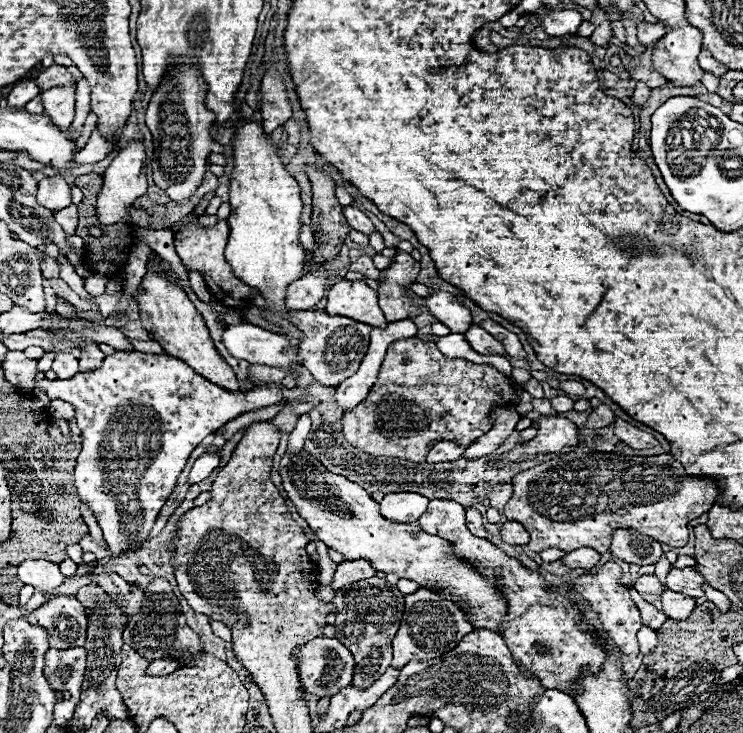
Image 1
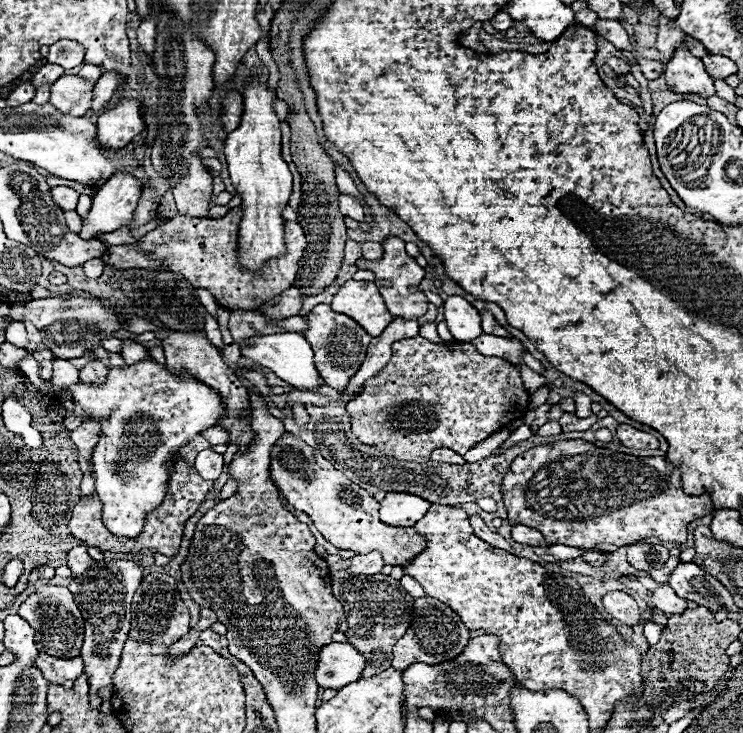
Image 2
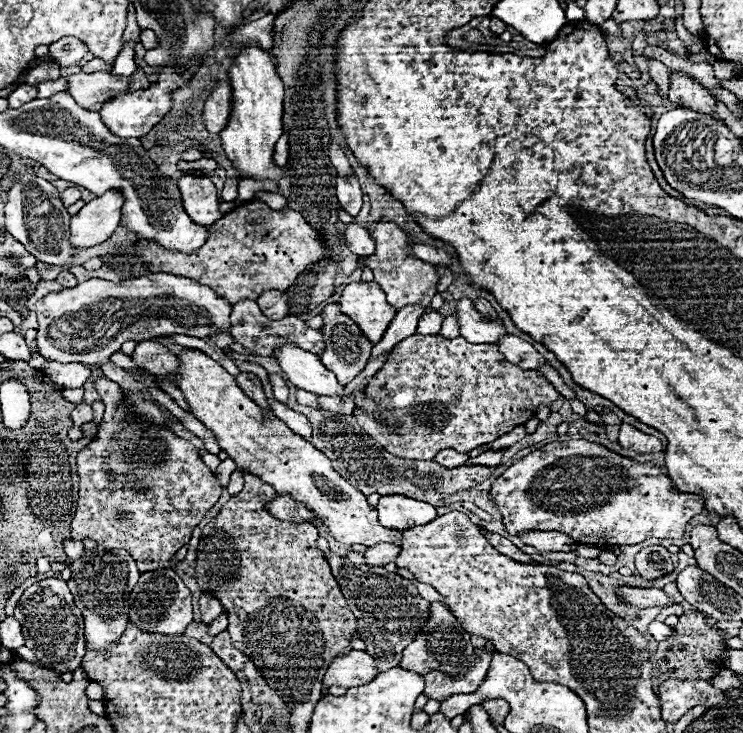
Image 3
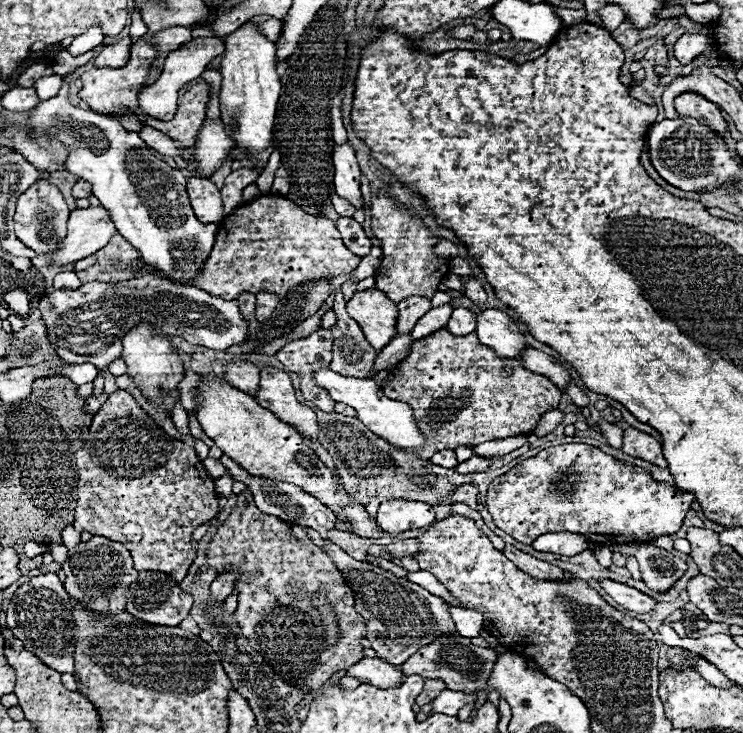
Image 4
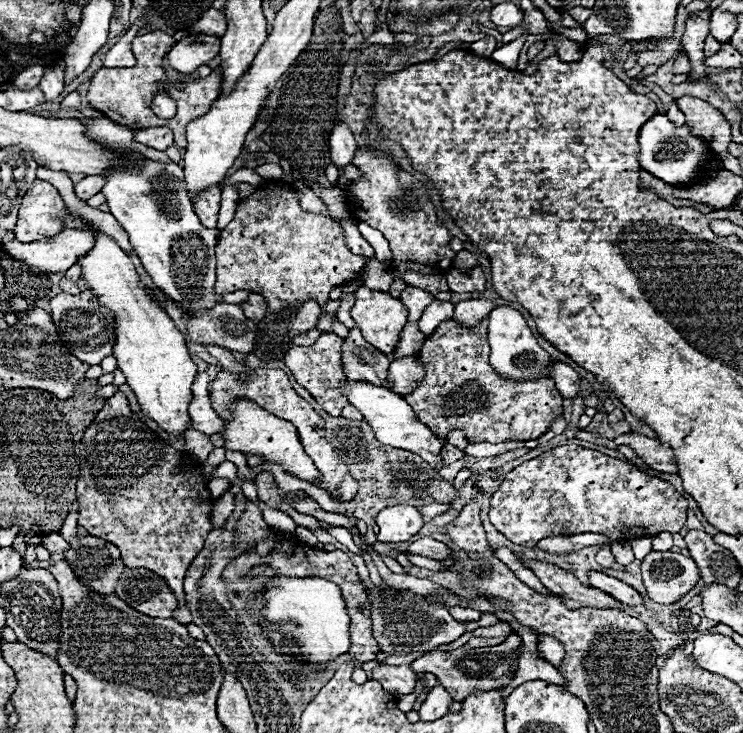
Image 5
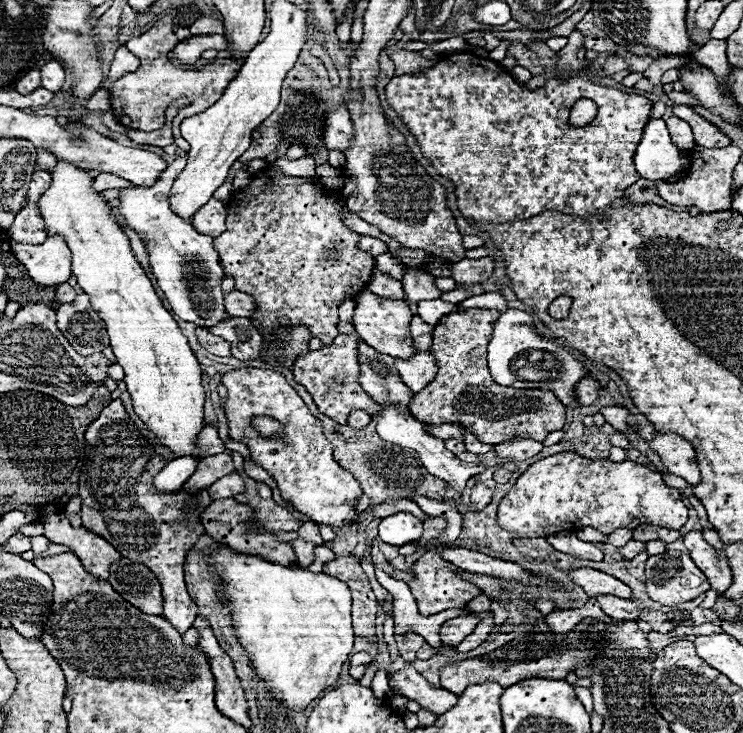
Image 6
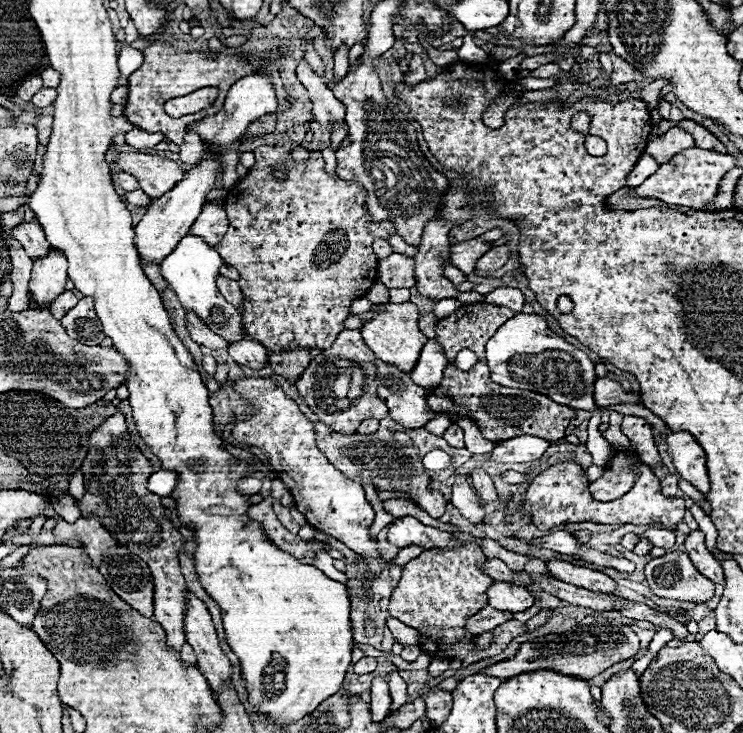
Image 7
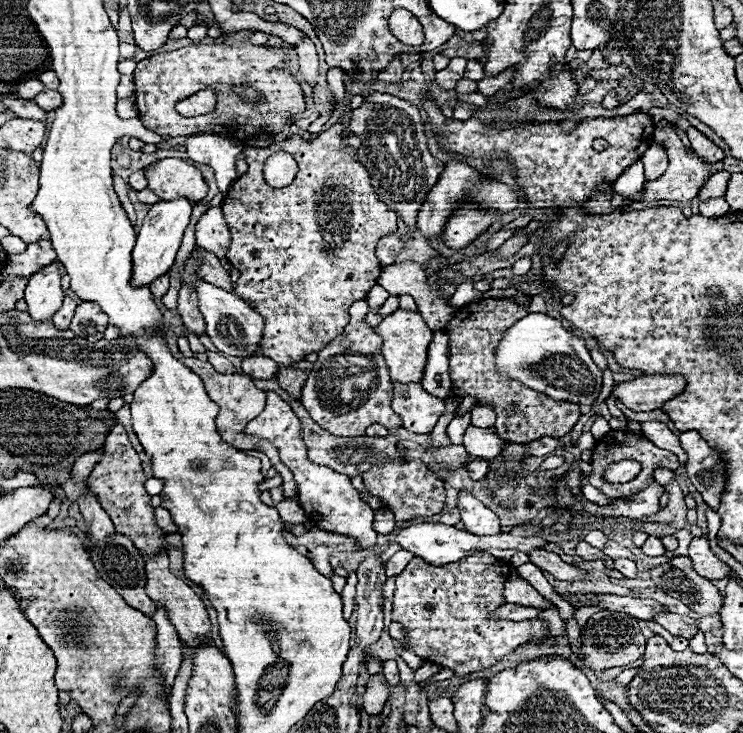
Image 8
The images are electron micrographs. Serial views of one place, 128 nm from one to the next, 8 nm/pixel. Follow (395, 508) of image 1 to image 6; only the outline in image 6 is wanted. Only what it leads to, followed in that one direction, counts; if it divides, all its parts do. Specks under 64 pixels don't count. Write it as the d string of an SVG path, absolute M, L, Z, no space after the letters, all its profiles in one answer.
M398 512L398 514L386 516L378 526L378 538L392 546L414 542L420 536L422 536L422 520L418 520L410 512Z

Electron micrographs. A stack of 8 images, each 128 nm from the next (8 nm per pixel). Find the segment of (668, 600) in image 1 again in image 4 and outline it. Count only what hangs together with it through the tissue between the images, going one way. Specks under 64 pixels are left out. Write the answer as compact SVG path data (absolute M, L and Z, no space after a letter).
M602 580L600 584L618 604L622 604L624 608L628 608L632 612L646 614L656 606L654 598L642 594L640 590L636 590L632 586L626 586L626 584L620 584L620 582L614 582L614 580Z

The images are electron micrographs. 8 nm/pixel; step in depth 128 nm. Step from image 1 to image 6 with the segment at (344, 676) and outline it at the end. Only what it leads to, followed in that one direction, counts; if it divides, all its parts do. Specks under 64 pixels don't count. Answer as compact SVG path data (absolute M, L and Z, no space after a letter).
M408 664L402 670L396 670L388 674L390 688L408 700L416 700L422 708L434 712L436 716L444 714L446 710L454 708L458 702L458 696L444 690L444 688L434 688L426 678L422 678L412 664Z

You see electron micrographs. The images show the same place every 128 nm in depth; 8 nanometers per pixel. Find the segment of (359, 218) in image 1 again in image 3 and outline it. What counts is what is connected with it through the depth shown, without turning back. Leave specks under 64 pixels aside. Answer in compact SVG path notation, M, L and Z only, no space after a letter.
M350 176L348 180L344 178L338 178L338 184L336 184L336 196L338 196L338 202L340 206L356 216L362 208L362 192L360 192L360 184L356 180L356 176Z

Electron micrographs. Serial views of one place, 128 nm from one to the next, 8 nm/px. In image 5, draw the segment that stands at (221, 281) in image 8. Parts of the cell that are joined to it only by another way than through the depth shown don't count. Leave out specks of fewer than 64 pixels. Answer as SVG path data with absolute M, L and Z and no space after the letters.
M250 294L248 302L242 304L242 310L244 310L246 318L250 318L250 320L254 320L254 322L260 322L260 320L266 316L268 304L266 304L266 300L264 300L260 294Z

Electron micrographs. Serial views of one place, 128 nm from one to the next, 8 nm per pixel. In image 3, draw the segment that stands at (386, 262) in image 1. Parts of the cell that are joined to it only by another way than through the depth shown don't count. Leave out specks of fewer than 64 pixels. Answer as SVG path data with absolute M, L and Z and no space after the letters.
M354 222L346 226L346 244L358 256L372 256L374 254L374 240L372 240L370 232Z

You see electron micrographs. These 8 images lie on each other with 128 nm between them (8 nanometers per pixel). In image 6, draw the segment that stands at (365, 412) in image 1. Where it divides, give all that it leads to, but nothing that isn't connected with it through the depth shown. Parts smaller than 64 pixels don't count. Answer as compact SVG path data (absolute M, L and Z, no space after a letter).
M466 310L448 314L436 324L430 352L436 358L438 374L426 388L412 396L410 412L416 420L430 426L460 424L484 444L500 444L518 436L544 442L550 432L562 430L566 420L564 404L550 390L518 390L492 380L486 366L486 346L492 334L492 322L498 316L500 312L496 310Z

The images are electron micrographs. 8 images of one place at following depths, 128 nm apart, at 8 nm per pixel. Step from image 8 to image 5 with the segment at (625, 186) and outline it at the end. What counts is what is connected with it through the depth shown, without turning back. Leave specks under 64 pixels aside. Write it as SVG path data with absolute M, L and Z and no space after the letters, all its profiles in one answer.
M662 114L650 118L640 130L640 166L672 186L698 182L698 178L702 178L702 166L706 166L706 162L710 162L714 156L716 154L710 150L710 146L692 134L688 124L676 126Z

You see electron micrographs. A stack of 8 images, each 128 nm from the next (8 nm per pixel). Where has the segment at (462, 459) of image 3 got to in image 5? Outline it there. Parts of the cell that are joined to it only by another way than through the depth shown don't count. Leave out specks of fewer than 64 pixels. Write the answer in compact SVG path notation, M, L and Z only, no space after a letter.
M446 444L446 446L442 448L442 464L444 464L444 466L450 466L452 462L456 462L456 460L460 460L460 458L464 458L464 452L462 452L460 448L456 448L456 446L452 446L452 444Z

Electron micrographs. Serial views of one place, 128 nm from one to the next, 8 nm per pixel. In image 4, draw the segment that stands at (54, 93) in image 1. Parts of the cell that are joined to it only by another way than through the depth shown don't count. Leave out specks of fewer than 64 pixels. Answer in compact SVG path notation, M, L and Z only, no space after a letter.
M148 38L138 40L132 44L130 60L124 68L92 68L84 74L80 74L82 88L78 92L78 98L82 98L92 110L98 110L102 114L118 114L118 112L136 112L138 110L138 94L146 86L148 70L152 60L156 58L158 50L150 44Z

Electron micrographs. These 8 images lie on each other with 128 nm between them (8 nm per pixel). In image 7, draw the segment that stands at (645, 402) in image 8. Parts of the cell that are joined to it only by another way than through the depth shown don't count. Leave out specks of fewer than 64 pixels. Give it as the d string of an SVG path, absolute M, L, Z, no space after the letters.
M598 378L594 382L594 402L598 408L618 404L618 402L636 402L640 404L640 394L626 392L622 386L610 378Z

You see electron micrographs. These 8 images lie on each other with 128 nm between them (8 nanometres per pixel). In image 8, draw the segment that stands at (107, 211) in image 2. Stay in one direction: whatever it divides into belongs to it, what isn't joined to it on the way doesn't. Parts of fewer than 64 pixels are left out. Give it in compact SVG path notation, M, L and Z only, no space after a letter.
M58 262L44 266L44 270L38 270L28 278L24 300L28 304L28 314L34 318L34 322L50 320L52 314L62 306L64 290L60 278L62 274Z

